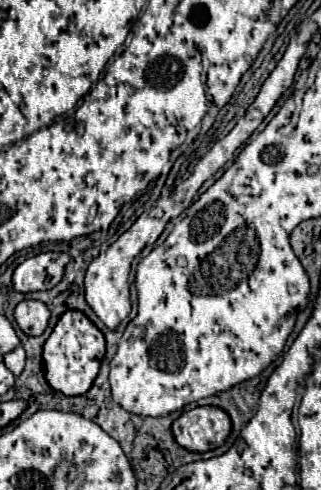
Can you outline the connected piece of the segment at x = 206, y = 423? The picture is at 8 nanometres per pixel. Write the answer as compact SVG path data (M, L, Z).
M198 406L172 424L176 442L190 452L208 452L222 446L230 434L230 416L218 406Z

